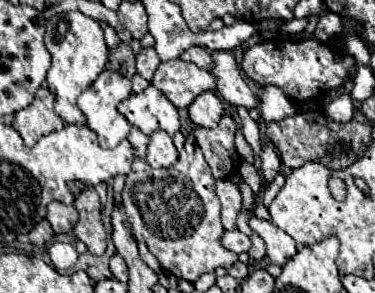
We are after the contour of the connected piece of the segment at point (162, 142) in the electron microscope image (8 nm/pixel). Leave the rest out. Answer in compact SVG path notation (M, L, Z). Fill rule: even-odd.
M158 130L158 132L150 134L146 162L152 168L170 168L176 162L176 158L178 158L178 150L166 132Z

